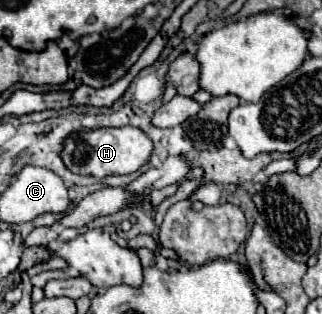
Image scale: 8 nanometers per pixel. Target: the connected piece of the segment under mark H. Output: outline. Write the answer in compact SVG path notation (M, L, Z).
M122 126L122 128L98 128L92 132L78 132L72 134L64 142L62 160L74 174L86 174L104 178L108 174L132 174L140 166L144 166L154 152L152 140L134 126Z

